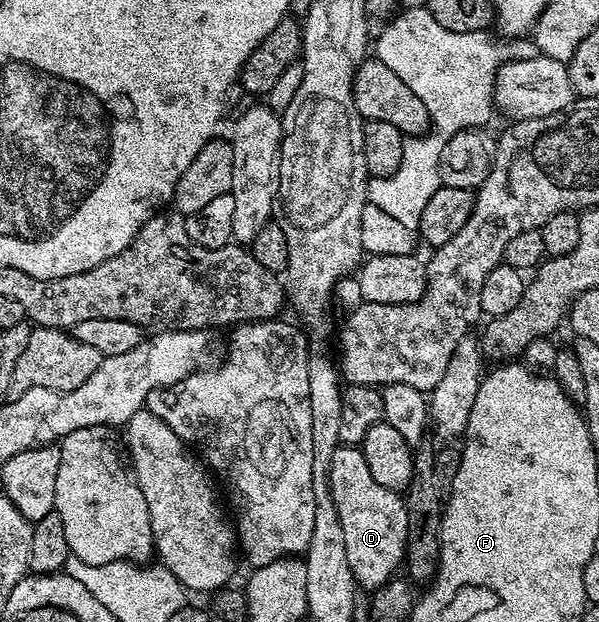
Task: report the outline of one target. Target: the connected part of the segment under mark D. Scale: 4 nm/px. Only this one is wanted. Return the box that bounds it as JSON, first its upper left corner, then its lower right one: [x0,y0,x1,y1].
[329,444,407,591]

